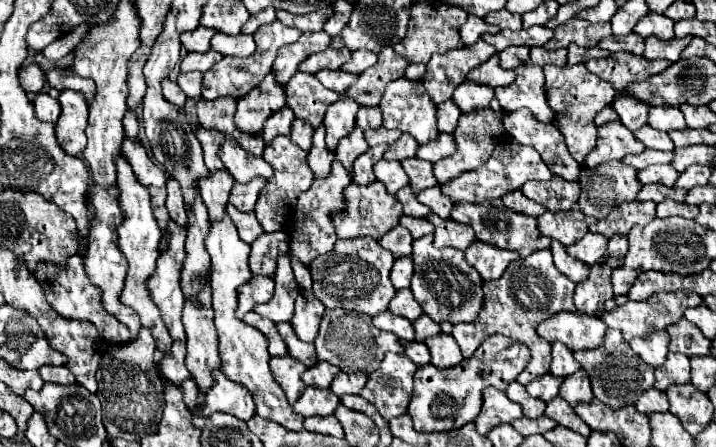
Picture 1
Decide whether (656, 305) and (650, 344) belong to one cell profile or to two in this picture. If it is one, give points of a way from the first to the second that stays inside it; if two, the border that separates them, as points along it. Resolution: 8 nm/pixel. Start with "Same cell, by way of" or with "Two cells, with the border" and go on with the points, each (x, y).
Two cells, with the border (629, 342), (633, 338), (645, 337), (645, 334), (650, 334), (654, 331), (666, 330)

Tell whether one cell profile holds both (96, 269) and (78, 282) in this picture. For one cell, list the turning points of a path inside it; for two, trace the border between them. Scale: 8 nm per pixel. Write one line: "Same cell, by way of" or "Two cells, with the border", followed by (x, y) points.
Two cells, with the border (83, 256), (84, 269), (88, 279), (97, 288), (100, 288), (103, 308), (120, 323), (128, 327), (131, 341)

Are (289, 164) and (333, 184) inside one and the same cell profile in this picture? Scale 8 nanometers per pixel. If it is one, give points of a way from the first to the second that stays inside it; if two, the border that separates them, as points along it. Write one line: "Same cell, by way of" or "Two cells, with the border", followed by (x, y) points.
Two cells, with the border (290, 228), (291, 224), (293, 224), (297, 198), (300, 196), (300, 193), (303, 193), (309, 189), (309, 186), (312, 186), (312, 181), (315, 178)

